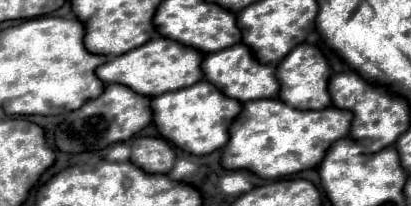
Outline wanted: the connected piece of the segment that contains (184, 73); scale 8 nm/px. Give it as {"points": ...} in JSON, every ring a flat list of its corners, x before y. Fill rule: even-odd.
{"points":[[155,37,149,39,145,45,131,49,129,53,109,57,103,65,95,69,95,75,103,83,119,83,133,89,139,95,155,97,155,95,163,95,163,91,177,91,179,87,191,87,197,81,201,81,203,79,201,59,203,55,197,49,183,47,181,43,165,37]]}

